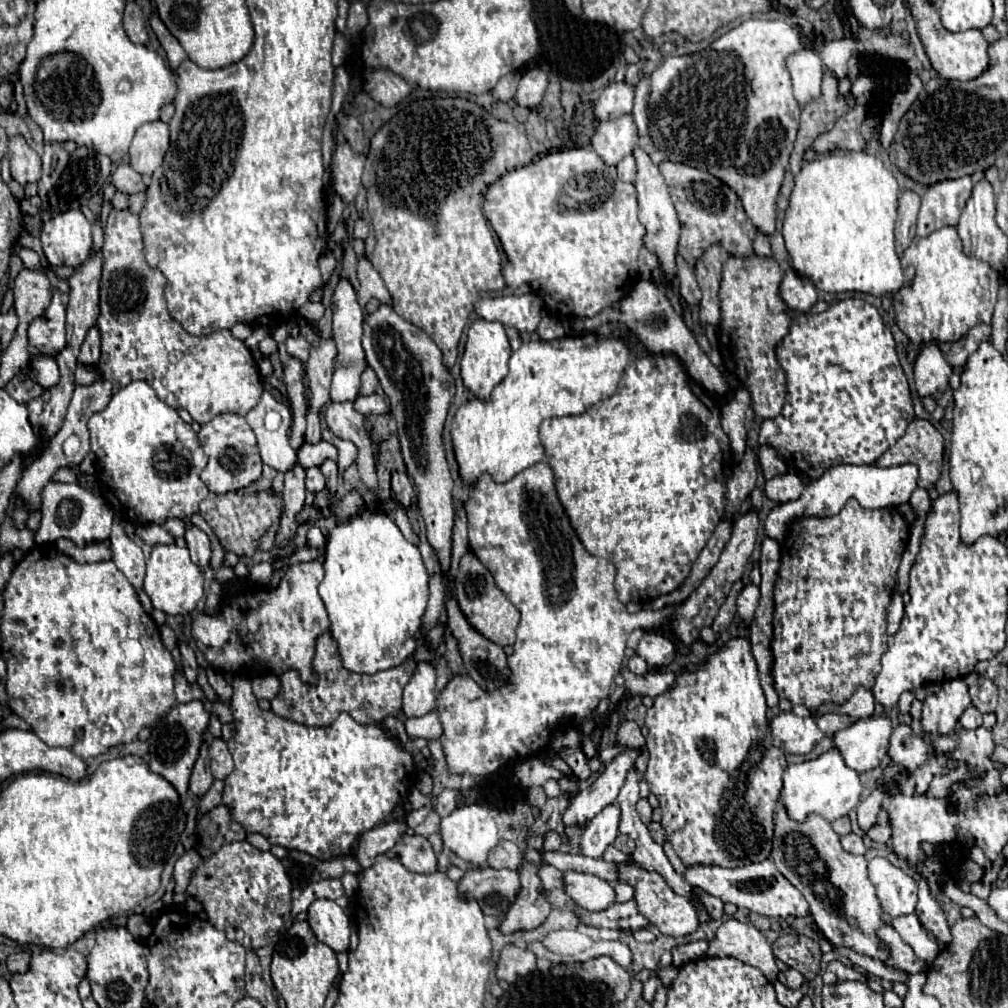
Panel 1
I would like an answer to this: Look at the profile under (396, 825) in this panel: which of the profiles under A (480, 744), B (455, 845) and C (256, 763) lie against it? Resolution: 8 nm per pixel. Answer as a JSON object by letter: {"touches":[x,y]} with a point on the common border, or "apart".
{"A":"apart","B":"apart","C":{"touches":[375,827]}}

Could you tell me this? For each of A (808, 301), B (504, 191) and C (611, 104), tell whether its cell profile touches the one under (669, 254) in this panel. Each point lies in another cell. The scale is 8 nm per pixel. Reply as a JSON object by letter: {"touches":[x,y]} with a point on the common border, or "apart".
{"A":"apart","B":{"touches":[637,214]},"C":"apart"}

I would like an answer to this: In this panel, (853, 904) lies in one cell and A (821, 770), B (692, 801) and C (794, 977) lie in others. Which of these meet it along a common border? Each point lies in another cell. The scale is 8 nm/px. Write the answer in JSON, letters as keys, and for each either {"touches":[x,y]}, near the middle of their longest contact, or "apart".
{"A":{"touches":[806,819]},"B":{"touches":[773,831]},"C":"apart"}

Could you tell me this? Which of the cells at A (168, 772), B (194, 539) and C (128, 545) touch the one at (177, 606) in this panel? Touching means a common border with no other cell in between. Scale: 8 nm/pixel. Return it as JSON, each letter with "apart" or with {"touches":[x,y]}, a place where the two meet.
{"A":"apart","B":{"touches":[193,561]},"C":{"touches":[145,572]}}

